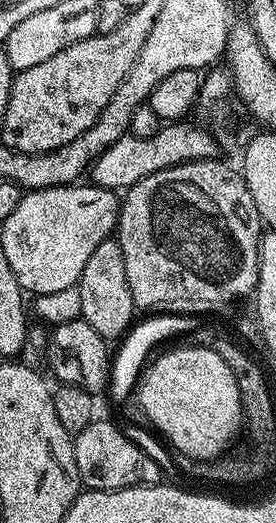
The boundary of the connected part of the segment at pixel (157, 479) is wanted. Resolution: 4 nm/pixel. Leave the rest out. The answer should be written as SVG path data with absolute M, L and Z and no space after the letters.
M95 420L73 435L76 468L88 490L123 490L133 486L152 486L163 481L158 462L142 446L137 446L124 431L110 422Z

